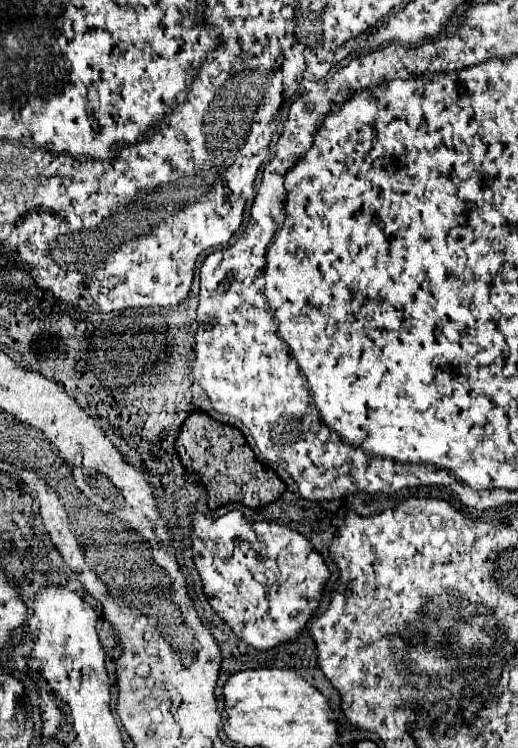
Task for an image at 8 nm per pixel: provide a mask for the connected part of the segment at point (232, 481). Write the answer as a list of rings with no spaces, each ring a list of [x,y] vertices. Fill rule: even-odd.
[[[194,413],[188,421],[184,421],[176,439],[176,451],[184,473],[198,477],[206,487],[210,509],[218,509],[226,503],[242,503],[250,509],[260,509],[276,501],[286,489],[278,475],[254,457],[244,435],[236,427],[218,423],[206,413]]]

